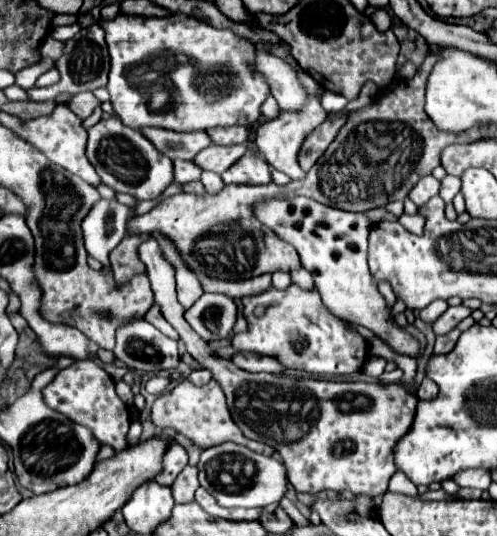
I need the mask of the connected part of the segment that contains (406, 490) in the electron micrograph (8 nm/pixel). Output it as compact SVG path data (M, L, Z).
M395 471L391 481L389 481L389 491L395 491L395 493L403 493L403 495L419 495L417 493L417 487L401 473L401 471Z

